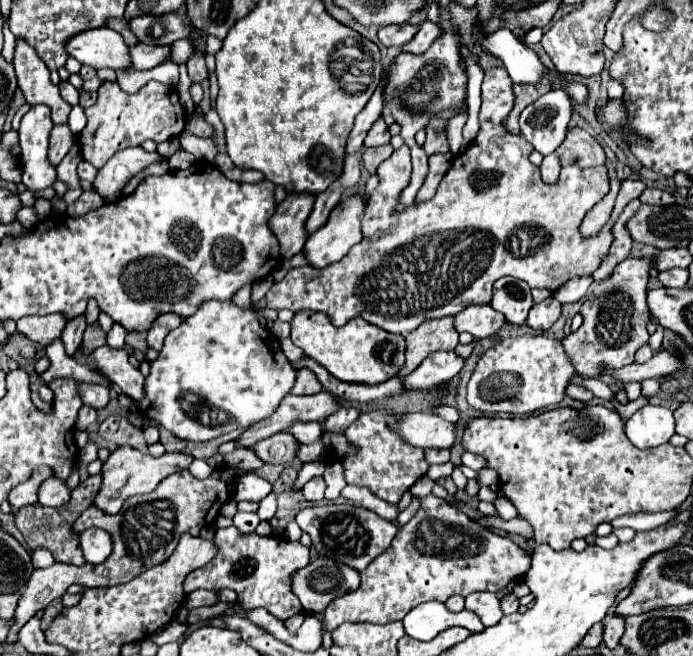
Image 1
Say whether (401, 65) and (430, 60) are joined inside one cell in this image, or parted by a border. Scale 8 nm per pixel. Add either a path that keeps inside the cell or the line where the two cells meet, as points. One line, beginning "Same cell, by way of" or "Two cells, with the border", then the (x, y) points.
Same cell, by way of (415, 63)

